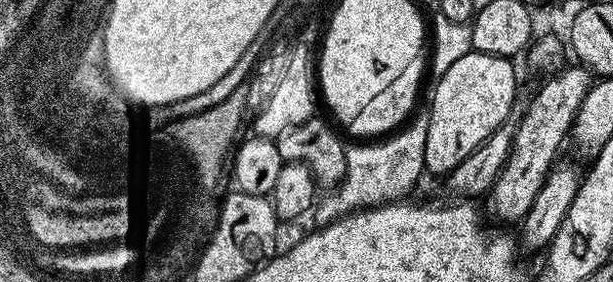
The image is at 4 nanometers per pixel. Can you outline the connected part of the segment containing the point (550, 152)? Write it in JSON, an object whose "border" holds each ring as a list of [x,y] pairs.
{"border":[[[564,65],[562,70],[552,73],[548,77],[551,79],[536,92],[535,99],[528,104],[527,111],[522,117],[518,117],[519,127],[511,142],[507,164],[485,198],[488,212],[499,222],[518,223],[529,212],[529,208],[533,208],[533,200],[537,192],[541,192],[541,184],[560,157],[558,154],[563,141],[568,141],[577,108],[581,108],[581,102],[585,100],[593,81],[593,75],[586,66],[574,65]]]}

